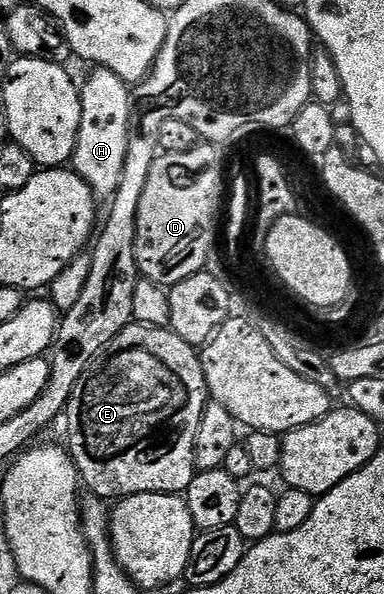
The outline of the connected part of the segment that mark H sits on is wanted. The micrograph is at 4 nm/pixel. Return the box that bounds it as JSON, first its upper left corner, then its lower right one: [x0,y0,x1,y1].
[70,67,132,200]

